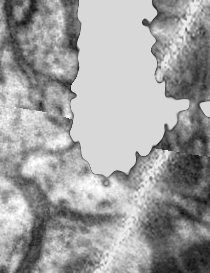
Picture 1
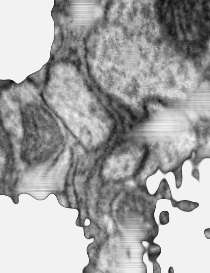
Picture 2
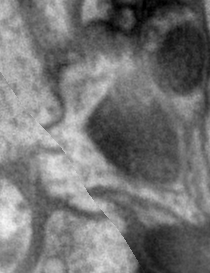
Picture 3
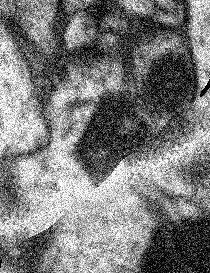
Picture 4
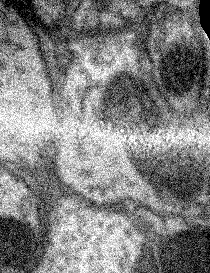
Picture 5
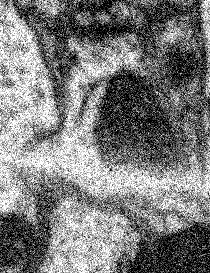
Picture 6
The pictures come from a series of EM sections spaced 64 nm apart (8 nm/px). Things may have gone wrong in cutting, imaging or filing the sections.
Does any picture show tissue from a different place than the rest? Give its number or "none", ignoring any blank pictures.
2

